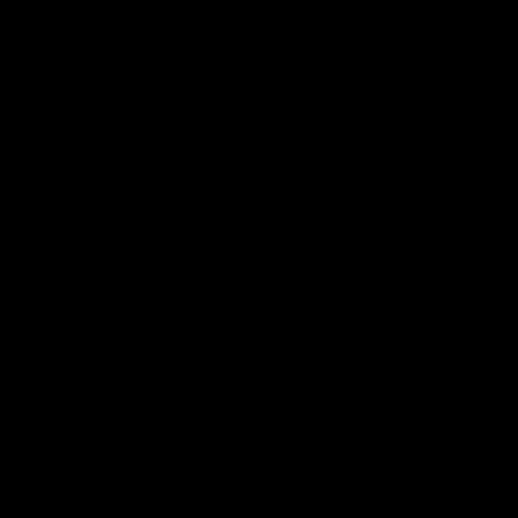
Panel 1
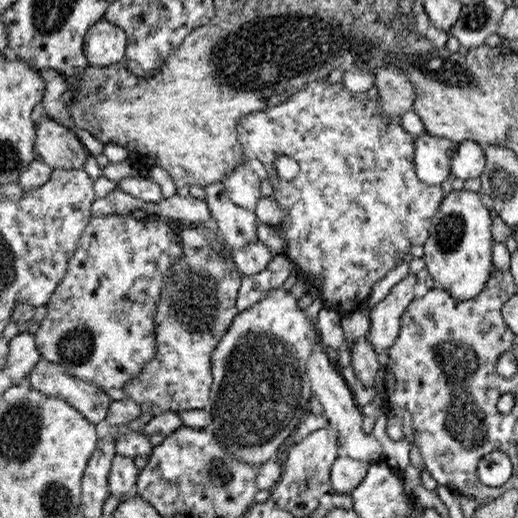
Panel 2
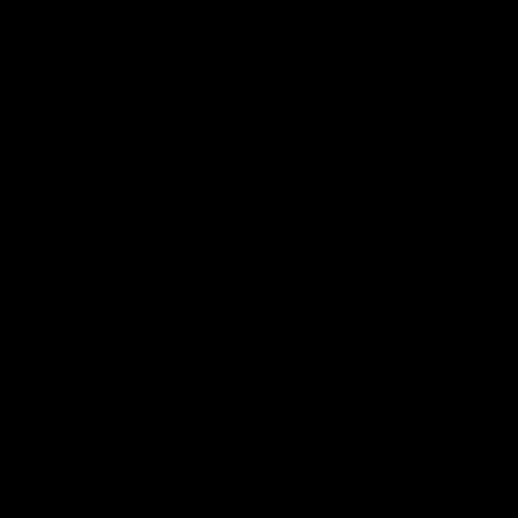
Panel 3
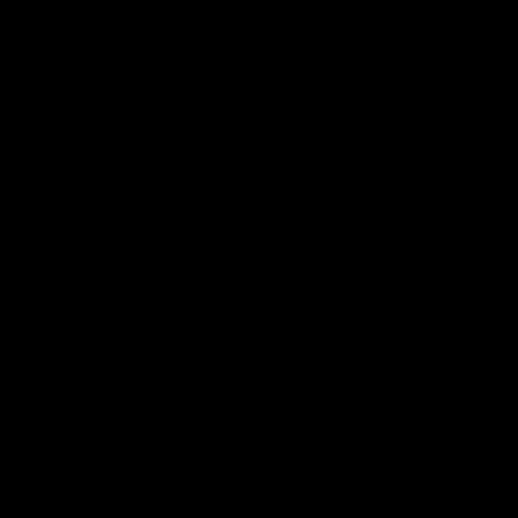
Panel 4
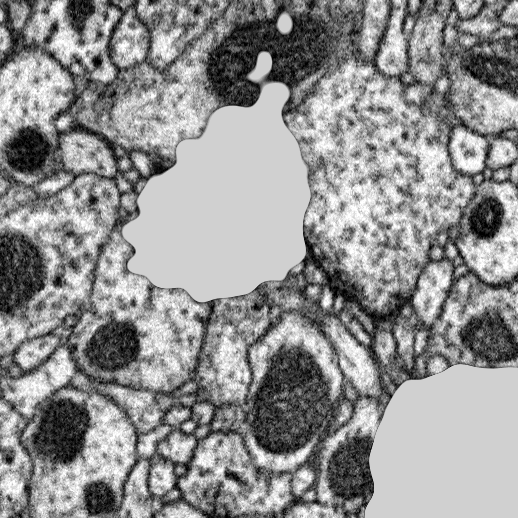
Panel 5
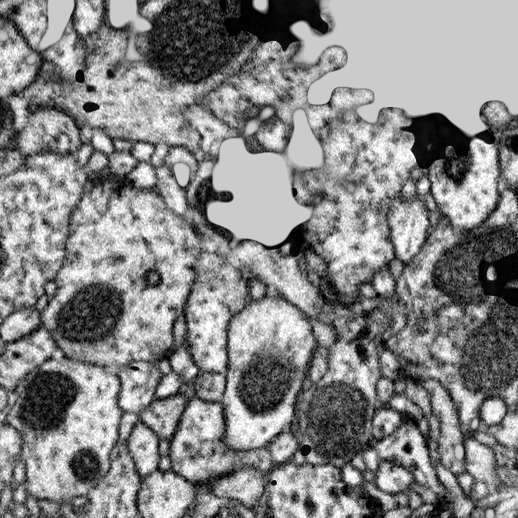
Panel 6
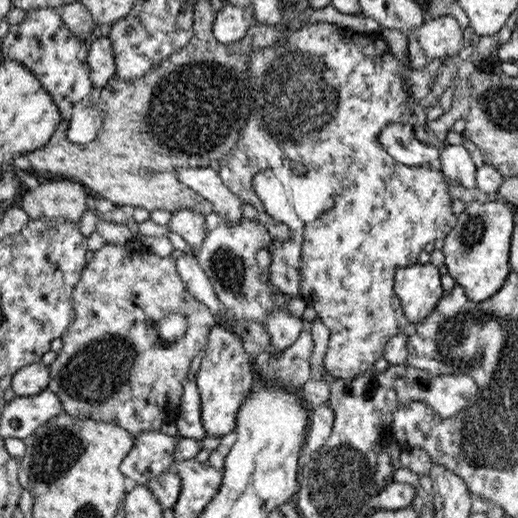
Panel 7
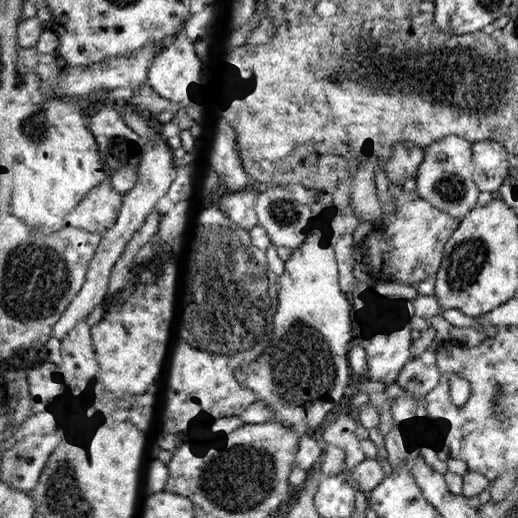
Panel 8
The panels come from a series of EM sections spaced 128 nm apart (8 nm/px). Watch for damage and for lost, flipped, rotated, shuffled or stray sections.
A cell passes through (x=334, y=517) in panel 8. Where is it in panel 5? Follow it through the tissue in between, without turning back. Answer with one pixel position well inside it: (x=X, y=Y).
(x=350, y=466)

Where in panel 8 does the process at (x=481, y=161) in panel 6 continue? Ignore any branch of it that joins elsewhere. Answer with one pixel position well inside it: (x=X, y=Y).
(x=480, y=272)

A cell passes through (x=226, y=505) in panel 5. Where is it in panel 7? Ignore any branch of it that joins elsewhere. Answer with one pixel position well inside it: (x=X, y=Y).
(x=200, y=483)

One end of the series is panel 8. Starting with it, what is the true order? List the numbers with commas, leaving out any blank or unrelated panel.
8, 2, 5, 6, 7

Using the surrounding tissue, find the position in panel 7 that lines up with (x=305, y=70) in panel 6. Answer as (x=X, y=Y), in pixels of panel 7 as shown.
(x=316, y=142)

